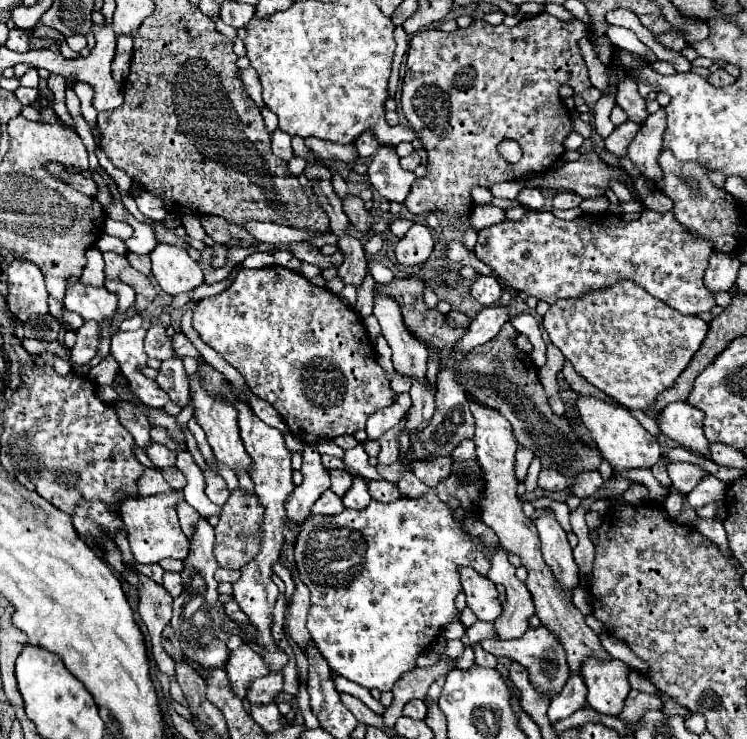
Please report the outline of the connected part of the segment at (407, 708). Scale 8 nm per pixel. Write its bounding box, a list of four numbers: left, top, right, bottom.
[402,699,426,719]

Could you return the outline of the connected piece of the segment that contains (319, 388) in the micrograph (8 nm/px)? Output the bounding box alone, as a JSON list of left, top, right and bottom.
[192,267,394,445]

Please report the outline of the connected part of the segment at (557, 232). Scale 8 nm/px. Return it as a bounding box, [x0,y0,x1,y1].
[474,209,716,315]

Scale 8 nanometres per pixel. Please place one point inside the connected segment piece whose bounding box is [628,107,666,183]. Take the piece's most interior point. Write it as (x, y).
(644, 150)

